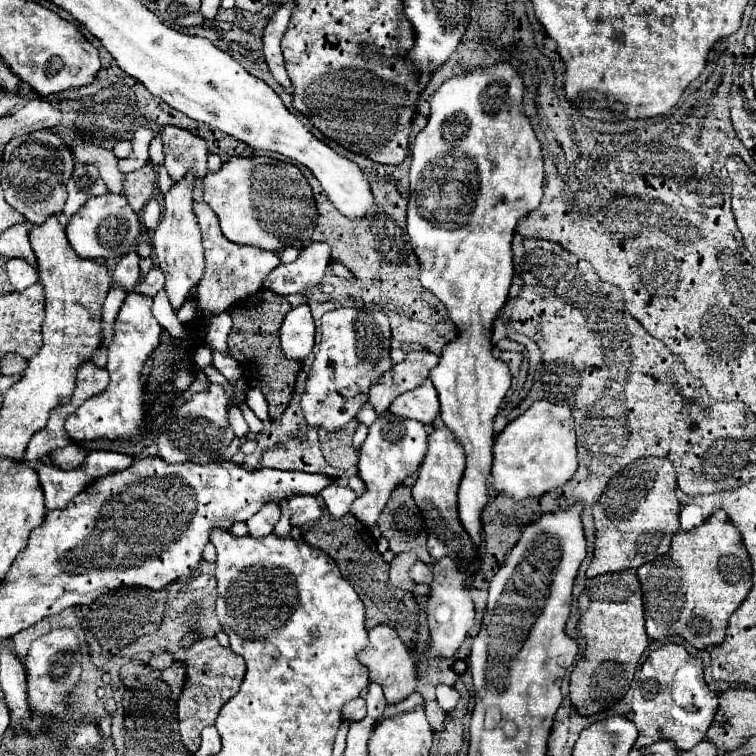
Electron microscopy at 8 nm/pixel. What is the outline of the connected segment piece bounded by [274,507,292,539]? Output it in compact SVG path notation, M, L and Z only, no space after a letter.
M284 507L284 509L282 509L282 517L280 517L280 521L276 523L274 535L286 539L286 537L290 537L290 531L292 531L292 527L290 527L290 523L288 523L288 509Z

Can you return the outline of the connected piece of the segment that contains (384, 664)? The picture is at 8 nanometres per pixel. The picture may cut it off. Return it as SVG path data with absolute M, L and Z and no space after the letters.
M378 625L378 627L368 631L368 637L370 637L370 643L362 651L360 661L370 669L370 681L376 681L382 685L388 705L396 705L396 703L404 701L406 697L410 697L418 687L416 663L392 627Z

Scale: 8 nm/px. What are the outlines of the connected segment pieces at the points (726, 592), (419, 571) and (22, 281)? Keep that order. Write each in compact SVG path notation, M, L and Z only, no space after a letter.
M716 511L716 537L704 533L700 527L692 531L678 531L672 539L672 547L666 555L638 569L638 579L644 593L644 617L646 633L650 639L666 639L680 635L694 649L716 647L724 641L724 631L730 615L742 605L752 587L750 557L742 543L738 529L726 517L724 511Z
M422 561L414 563L414 567L412 567L412 579L416 583L430 583L432 581L432 567L422 563Z
M8 259L6 273L16 291L24 291L38 281L38 271L34 271L24 259Z

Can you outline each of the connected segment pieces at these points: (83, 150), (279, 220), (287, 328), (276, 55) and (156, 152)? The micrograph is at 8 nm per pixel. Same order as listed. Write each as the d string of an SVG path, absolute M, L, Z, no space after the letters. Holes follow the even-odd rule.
M80 135L70 139L70 149L74 153L74 159L78 159L80 163L98 167L110 193L122 193L124 195L124 191L122 191L124 173L118 171L118 165L116 165L118 159L114 157L112 151L108 151L100 145L94 145L94 141L90 137L80 137Z
M234 157L222 165L218 173L208 173L202 179L204 201L220 219L222 233L228 241L258 249L284 251L286 247L306 247L296 239L310 239L314 233L316 201L302 171L286 161L272 157ZM258 195L268 199L256 201Z
M306 303L292 309L280 327L280 347L292 361L304 361L314 347L314 319Z
M296 1L292 3L286 3L286 5L280 5L274 13L274 17L268 21L266 29L264 29L264 35L262 35L262 41L264 41L264 57L266 57L266 63L274 75L274 79L282 85L282 87L290 87L290 77L286 73L286 67L284 67L284 57L282 57L282 51L280 51L280 39L288 27L288 21L290 21L290 15L292 15L292 9L296 7Z
M160 133L158 137L152 141L150 145L150 161L152 163L164 163L164 151L162 151L162 139L160 139Z

